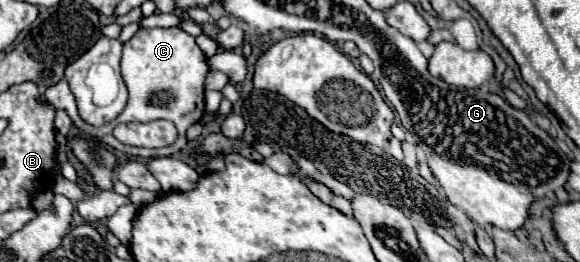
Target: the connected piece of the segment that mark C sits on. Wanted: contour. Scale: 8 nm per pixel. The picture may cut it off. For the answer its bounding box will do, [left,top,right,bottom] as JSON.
[45,27,209,157]

